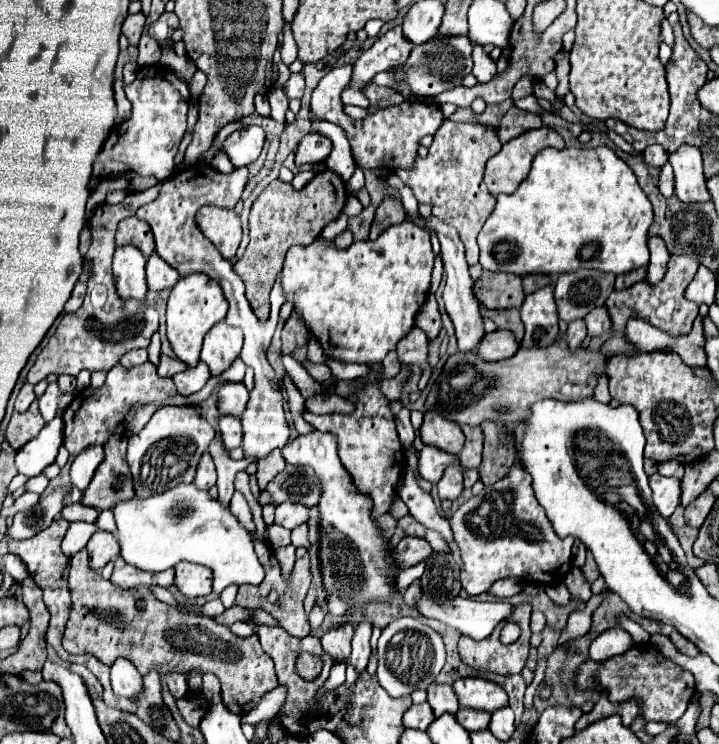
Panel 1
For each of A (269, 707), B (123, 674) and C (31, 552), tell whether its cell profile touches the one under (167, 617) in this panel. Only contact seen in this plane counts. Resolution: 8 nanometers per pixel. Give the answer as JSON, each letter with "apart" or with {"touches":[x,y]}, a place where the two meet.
{"A":{"touches":[259,700]},"B":{"touches":[130,661]},"C":{"touches":[68,620]}}

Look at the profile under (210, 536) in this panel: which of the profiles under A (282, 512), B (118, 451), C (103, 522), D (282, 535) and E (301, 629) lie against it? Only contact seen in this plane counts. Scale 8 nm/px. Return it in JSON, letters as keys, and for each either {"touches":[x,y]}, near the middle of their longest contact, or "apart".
{"A":"apart","B":{"touches":[122,501]},"C":{"touches":[113,520]},"D":"apart","E":{"touches":[259,562]}}

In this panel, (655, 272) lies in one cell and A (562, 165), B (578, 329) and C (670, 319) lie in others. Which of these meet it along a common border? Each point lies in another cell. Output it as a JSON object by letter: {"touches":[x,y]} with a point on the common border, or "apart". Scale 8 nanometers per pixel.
{"A":{"touches":[648,251]},"B":"apart","C":{"touches":[664,274]}}

